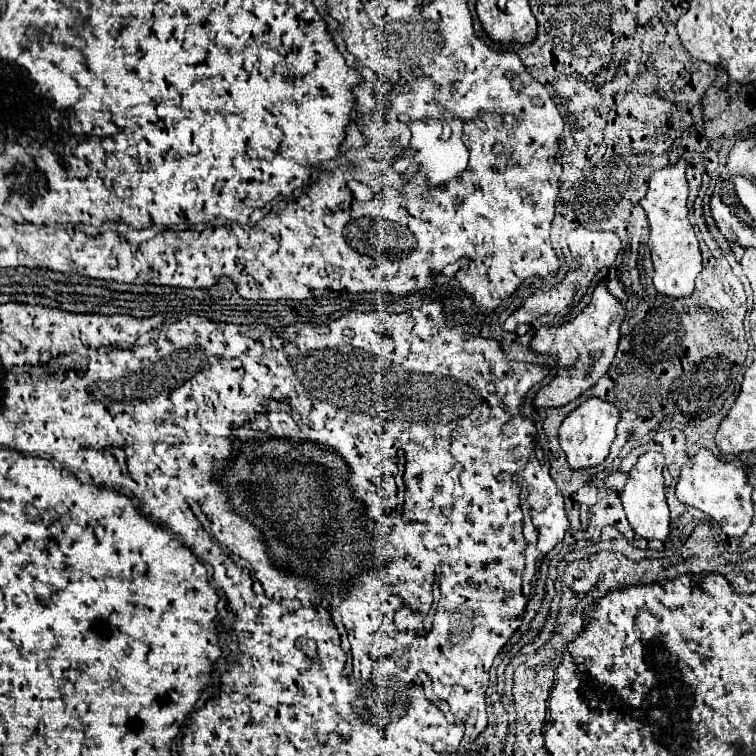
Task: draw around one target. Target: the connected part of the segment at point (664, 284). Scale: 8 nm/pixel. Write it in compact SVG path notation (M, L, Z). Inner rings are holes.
M680 161L674 167L654 171L648 183L648 193L640 201L650 225L648 247L650 247L652 265L654 265L652 281L658 293L668 295L672 299L690 297L694 291L694 279L702 271L698 239L688 221L688 207L686 207L688 181L684 173L686 173L686 163L680 163Z

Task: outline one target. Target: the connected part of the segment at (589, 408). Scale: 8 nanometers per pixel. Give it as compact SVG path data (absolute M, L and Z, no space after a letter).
M590 397L584 403L580 403L560 425L560 447L566 453L566 459L570 463L570 467L574 469L586 469L586 467L596 467L600 465L608 451L610 445L616 437L616 425L618 425L618 409L602 399Z

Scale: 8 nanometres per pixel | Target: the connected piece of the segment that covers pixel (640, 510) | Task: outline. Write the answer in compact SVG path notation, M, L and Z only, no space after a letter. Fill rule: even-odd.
M648 451L644 453L638 463L630 469L628 475L628 483L624 487L624 495L622 495L622 503L624 503L624 511L626 517L632 525L632 529L644 537L644 539L666 539L668 537L668 525L670 525L670 511L666 505L666 497L664 497L664 477L662 477L662 469L664 469L664 457L658 451Z

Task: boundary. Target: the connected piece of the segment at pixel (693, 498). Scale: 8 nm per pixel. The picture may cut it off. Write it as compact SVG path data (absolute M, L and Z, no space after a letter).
M700 449L684 463L674 491L682 503L710 515L728 537L742 537L752 523L752 511L754 511L754 503L750 499L752 489L748 487L748 479L740 459L724 463L716 459L708 449Z

